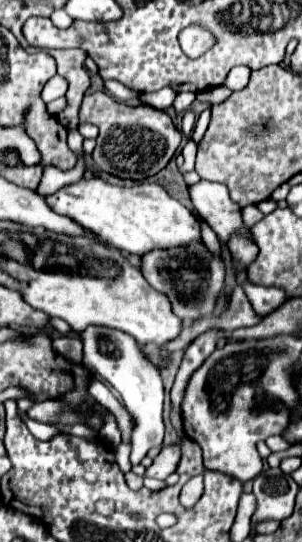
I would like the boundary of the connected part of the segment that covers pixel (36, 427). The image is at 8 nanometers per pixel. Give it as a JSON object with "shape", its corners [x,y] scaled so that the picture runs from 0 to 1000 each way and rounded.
{"shape":[[[60,755],[60,762],[66,762],[66,769],[73,769],[73,777],[86,780],[86,788],[93,788],[93,795],[119,806],[119,810],[139,810],[139,814],[152,814],[152,810],[172,810],[179,803],[192,803],[199,795],[185,792],[185,788],[172,788],[172,784],[152,784],[152,780],[126,780],[126,777],[113,777],[113,773],[99,773],[79,758],[66,758]]]}

